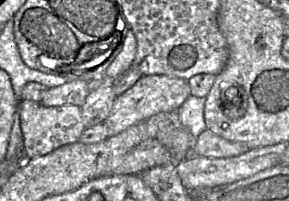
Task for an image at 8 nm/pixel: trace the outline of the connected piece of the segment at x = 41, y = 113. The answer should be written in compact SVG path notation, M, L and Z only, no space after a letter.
M21 100L19 103L21 131L24 137L24 157L32 159L48 154L67 144L79 142L86 129L82 109L76 105L46 107L40 102Z

